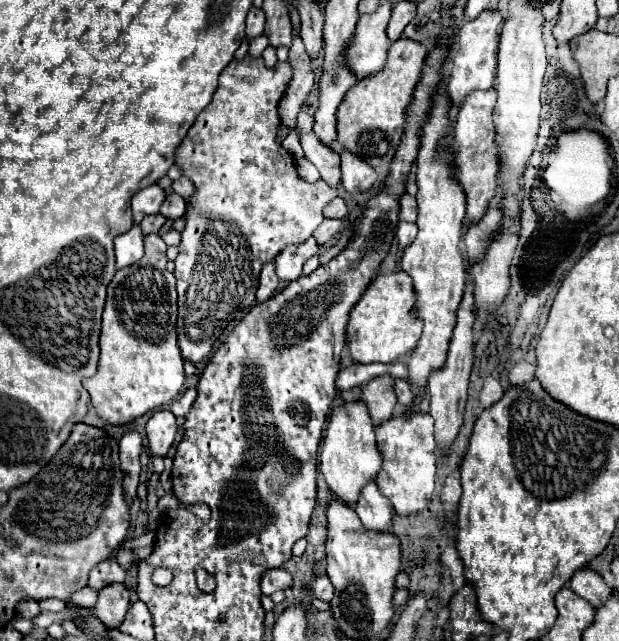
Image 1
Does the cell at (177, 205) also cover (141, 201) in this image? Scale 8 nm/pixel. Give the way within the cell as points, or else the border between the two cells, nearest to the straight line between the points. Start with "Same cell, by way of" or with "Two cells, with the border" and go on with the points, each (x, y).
Two cells, with the border (159, 213), (161, 205), (164, 203), (164, 200), (166, 199), (167, 193)

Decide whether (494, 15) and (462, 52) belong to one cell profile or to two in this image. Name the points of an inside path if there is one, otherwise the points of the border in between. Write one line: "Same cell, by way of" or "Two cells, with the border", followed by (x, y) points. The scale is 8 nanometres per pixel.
Same cell, by way of (489, 36)

